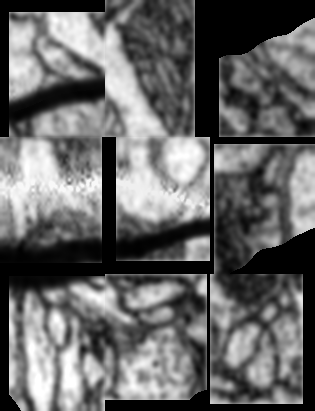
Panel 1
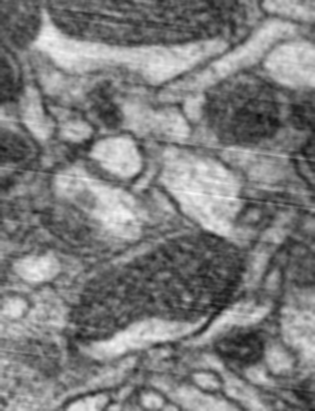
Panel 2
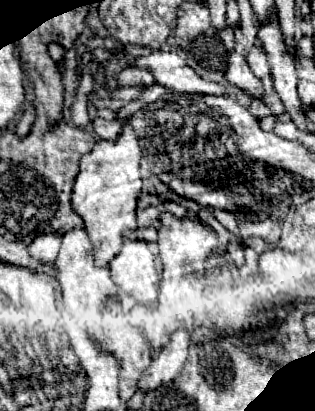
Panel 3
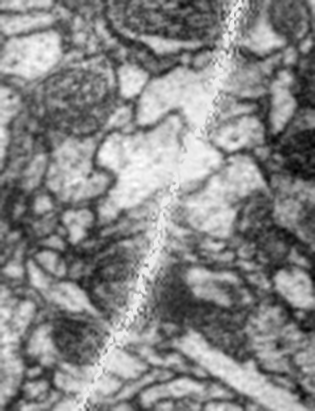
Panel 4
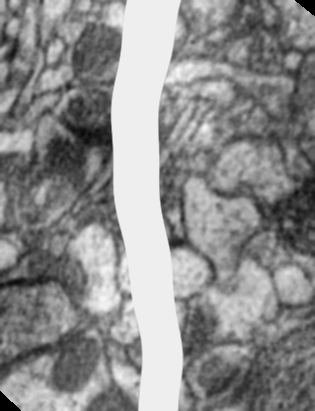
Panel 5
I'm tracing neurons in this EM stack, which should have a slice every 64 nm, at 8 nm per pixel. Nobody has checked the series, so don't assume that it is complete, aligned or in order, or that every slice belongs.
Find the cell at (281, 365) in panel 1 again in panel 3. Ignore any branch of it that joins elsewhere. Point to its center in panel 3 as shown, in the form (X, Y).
(132, 348)

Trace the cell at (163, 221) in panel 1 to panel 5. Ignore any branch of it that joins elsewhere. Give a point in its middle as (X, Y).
(86, 268)

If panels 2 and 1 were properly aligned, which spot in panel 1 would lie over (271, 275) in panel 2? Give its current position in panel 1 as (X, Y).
(168, 308)

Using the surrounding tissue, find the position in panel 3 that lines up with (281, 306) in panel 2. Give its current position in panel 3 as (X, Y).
(150, 48)

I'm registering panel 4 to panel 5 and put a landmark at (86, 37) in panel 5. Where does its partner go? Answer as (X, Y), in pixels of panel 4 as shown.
(84, 356)

